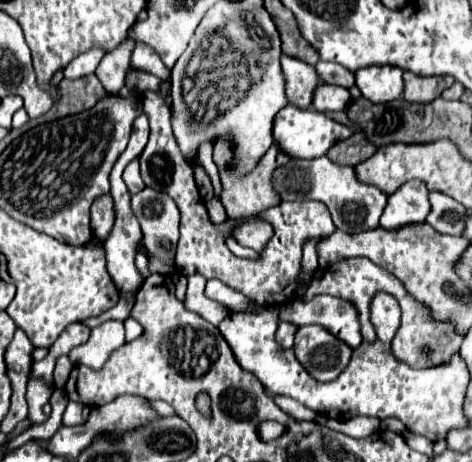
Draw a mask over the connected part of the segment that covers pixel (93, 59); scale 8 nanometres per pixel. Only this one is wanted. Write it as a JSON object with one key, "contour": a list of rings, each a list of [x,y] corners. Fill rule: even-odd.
{"contour":[[[94,48],[94,50],[88,50],[86,54],[80,54],[76,60],[72,60],[72,64],[68,64],[64,68],[64,78],[80,78],[82,76],[88,76],[96,70],[96,66],[100,64],[100,60],[104,58],[106,52],[100,52],[100,48]]]}

